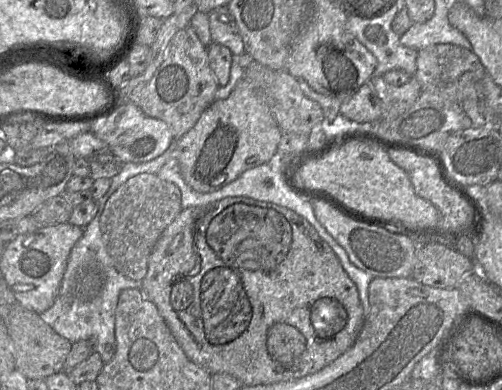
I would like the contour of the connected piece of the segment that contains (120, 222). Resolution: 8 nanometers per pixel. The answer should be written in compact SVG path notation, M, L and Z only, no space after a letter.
M140 173L120 185L108 198L99 223L101 242L113 267L127 278L142 281L155 243L181 210L178 187L156 174Z

